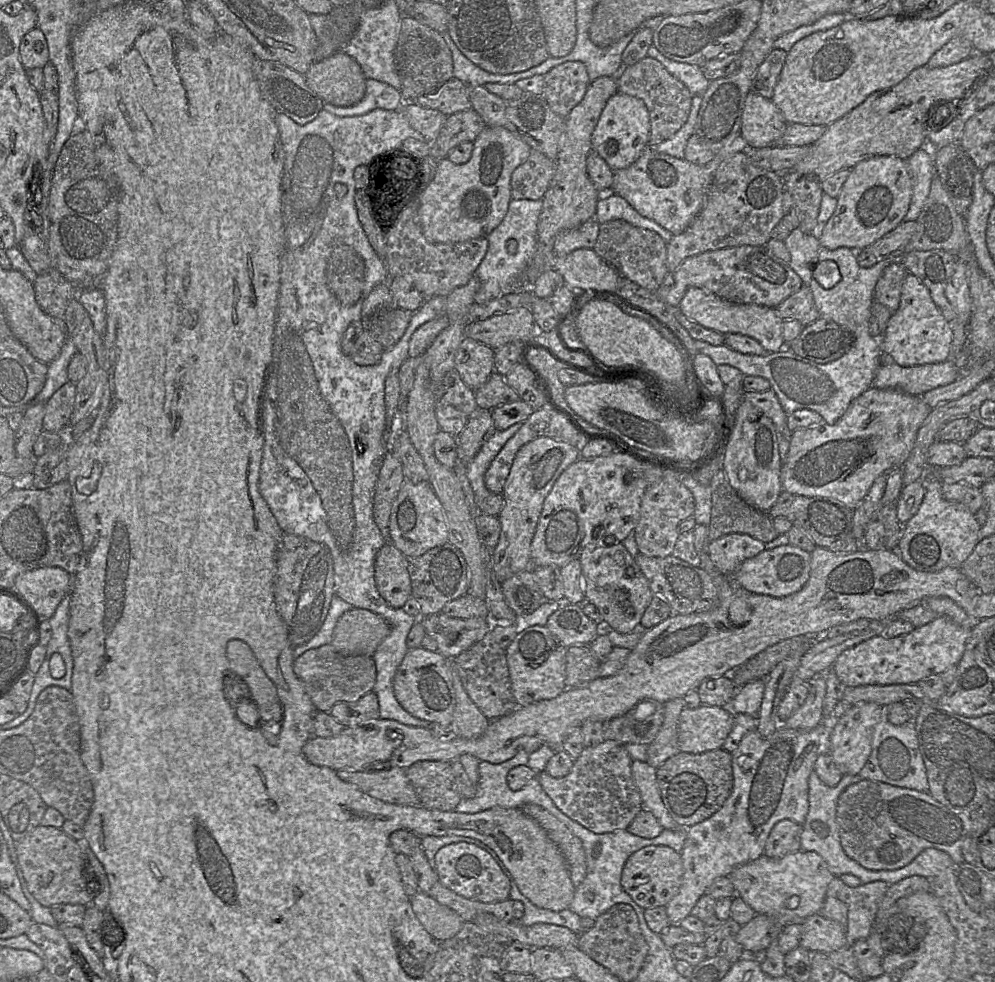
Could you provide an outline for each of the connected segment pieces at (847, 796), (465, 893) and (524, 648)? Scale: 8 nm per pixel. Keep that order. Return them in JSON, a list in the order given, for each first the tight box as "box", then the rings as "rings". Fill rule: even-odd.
[{"box":[836,780,966,870],"rings":[[[862,780],[839,796],[836,821],[846,855],[869,870],[900,869],[927,848],[946,852],[956,865],[965,862],[962,847],[966,829],[961,818],[928,792]]]},{"box":[435,842,511,903],"rings":[[[461,842],[440,848],[435,855],[435,871],[444,887],[466,899],[483,903],[509,899],[511,886],[508,877],[488,852],[473,844]]]},{"box":[505,625,567,707],"rings":[[[518,625],[516,637],[505,650],[511,693],[517,707],[553,699],[567,689],[565,683],[567,648],[560,644],[545,626]]]}]

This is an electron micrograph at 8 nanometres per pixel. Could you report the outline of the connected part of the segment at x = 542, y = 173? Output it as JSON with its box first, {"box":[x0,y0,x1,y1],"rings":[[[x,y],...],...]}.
{"box":[510,149,556,199],"rings":[[[532,149],[527,160],[512,173],[510,182],[512,199],[542,199],[555,172],[556,161]]]}

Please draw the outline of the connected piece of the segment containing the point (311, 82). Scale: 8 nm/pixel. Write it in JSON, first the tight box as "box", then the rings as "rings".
{"box":[305,51,366,106],"rings":[[[339,51],[319,62],[313,62],[305,73],[308,86],[321,98],[336,106],[354,106],[359,103],[366,92],[366,80],[359,63],[343,51]]]}

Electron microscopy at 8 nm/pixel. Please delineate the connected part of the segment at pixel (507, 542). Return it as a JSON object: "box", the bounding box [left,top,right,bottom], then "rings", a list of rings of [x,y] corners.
{"box":[491,437,579,583],"rings":[[[538,437],[523,445],[516,453],[501,492],[504,506],[498,515],[500,522],[499,540],[495,548],[491,550],[491,568],[498,582],[502,583],[516,573],[531,567],[531,542],[541,515],[544,500],[561,473],[579,458],[579,447],[549,437]]]}

